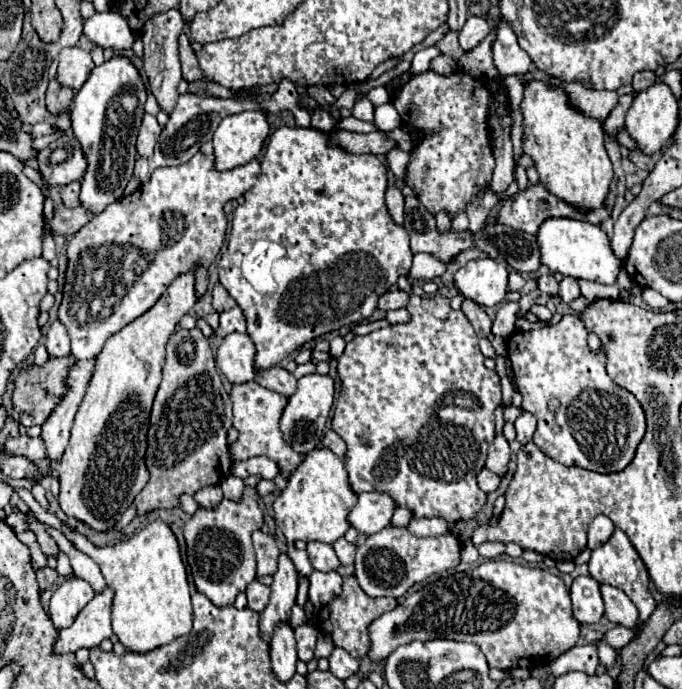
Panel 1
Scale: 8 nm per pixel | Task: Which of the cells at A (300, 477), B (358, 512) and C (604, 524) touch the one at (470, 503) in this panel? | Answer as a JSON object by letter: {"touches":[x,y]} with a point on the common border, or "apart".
{"A":{"touches":[348,478]},"B":{"touches":[382,491]},"C":"apart"}

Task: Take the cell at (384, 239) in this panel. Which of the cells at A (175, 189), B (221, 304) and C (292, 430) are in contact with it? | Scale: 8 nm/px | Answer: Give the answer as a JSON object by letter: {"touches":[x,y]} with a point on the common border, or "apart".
{"A":{"touches":[256,180]},"B":{"touches":[228,292]},"C":"apart"}

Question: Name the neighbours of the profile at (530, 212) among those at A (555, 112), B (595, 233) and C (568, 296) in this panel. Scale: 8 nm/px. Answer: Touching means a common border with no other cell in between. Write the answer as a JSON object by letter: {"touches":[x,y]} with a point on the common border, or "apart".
{"A":{"touches":[567,201]},"B":{"touches":[566,217]},"C":"apart"}

